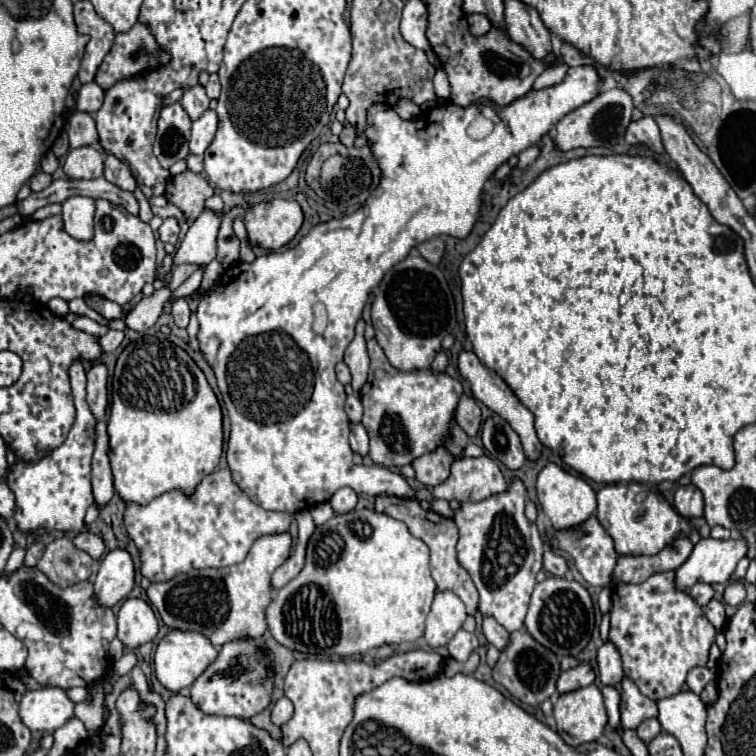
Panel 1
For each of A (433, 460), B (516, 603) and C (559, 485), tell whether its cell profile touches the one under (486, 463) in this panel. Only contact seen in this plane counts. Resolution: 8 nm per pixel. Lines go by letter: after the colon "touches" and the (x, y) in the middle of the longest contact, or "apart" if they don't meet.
A: touches (447, 477)
B: touches (486, 497)
C: apart

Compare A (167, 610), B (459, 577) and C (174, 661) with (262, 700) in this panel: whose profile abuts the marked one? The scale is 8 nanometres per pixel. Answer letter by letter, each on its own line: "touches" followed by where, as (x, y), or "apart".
A: touches (239, 638)
B: apart
C: touches (205, 669)

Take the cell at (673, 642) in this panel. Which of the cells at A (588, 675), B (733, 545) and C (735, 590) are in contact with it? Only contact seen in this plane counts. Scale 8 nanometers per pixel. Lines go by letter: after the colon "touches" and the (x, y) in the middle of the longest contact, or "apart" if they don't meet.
A: apart
B: touches (675, 583)
C: apart

